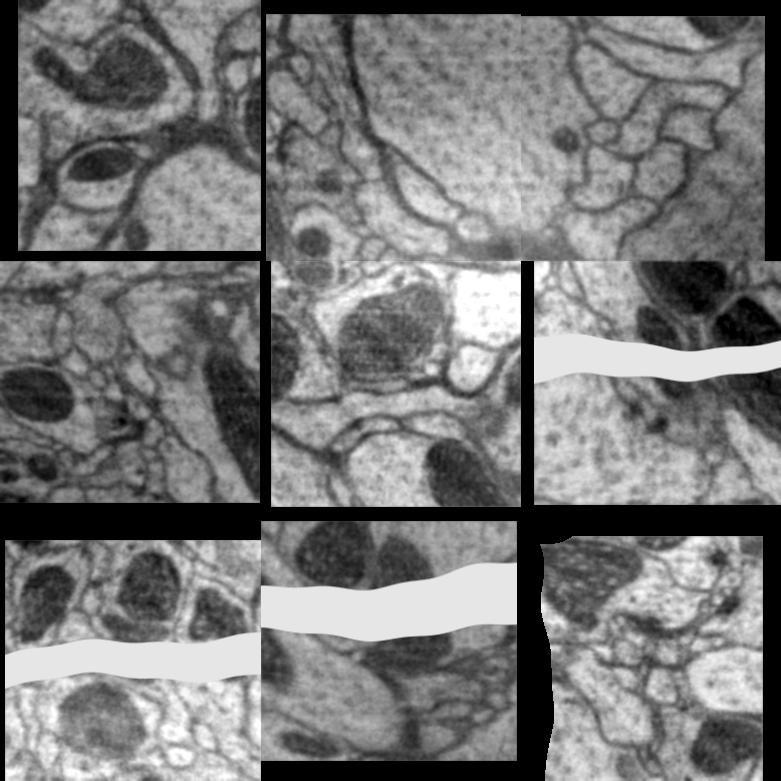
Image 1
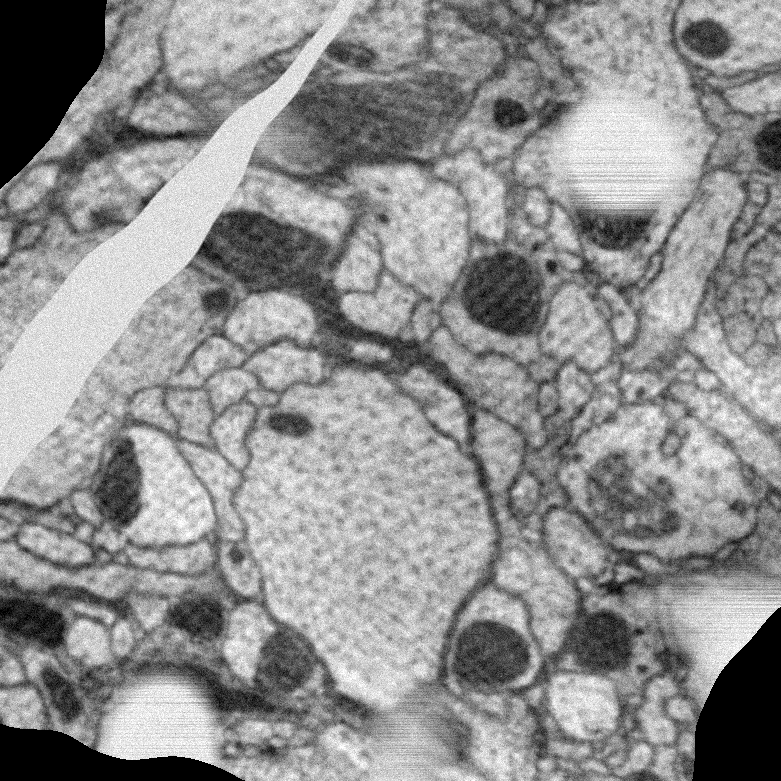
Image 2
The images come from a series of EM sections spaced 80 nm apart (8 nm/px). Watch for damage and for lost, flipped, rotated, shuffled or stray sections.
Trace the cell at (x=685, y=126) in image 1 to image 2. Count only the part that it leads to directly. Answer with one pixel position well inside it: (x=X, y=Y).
(x=190, y=407)

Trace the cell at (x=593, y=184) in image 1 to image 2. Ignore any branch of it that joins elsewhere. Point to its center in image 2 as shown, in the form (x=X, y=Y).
(x=282, y=365)

